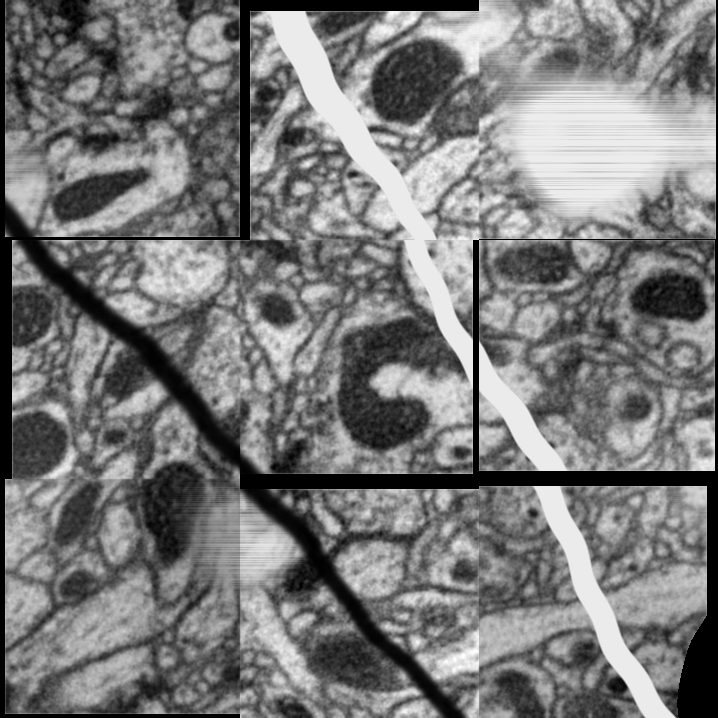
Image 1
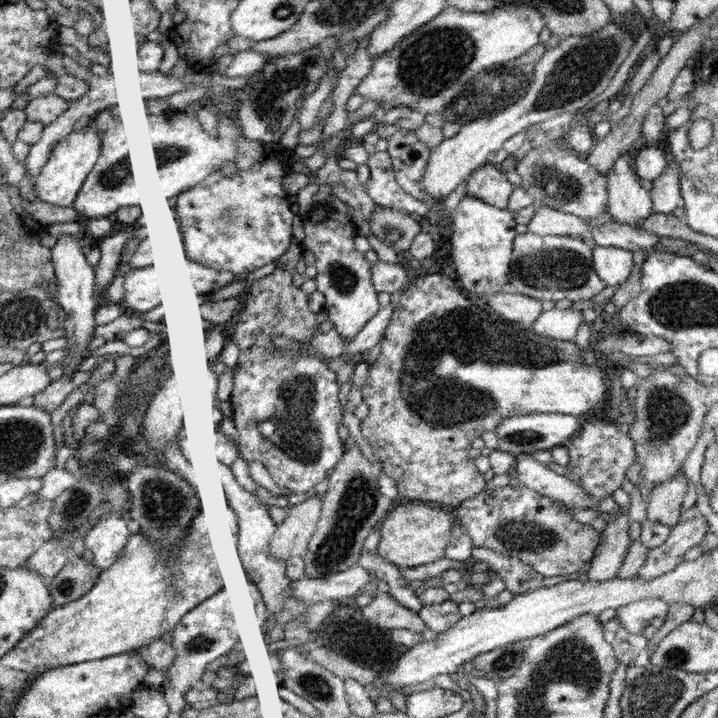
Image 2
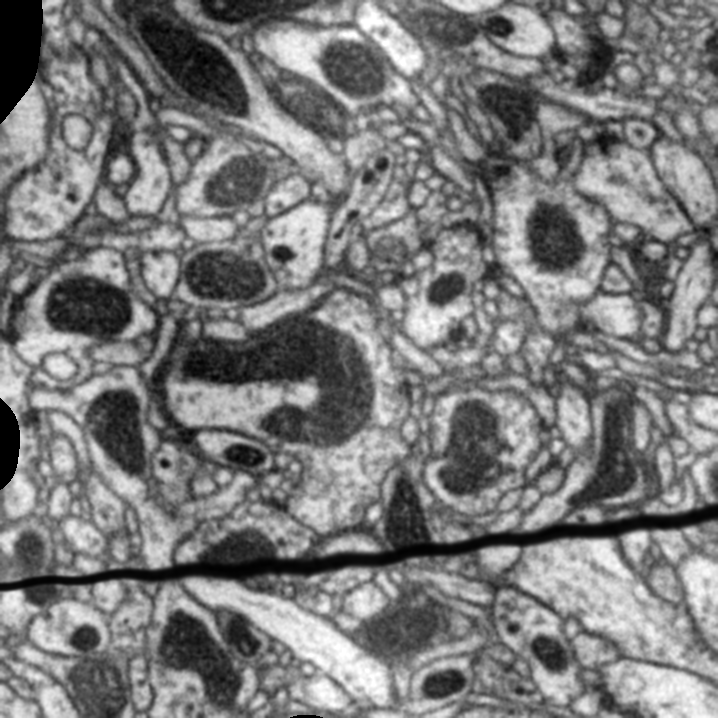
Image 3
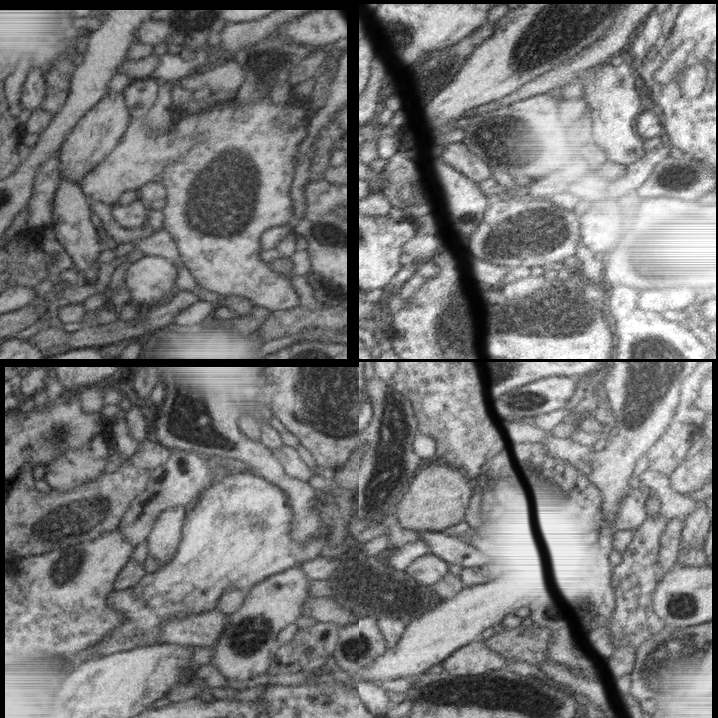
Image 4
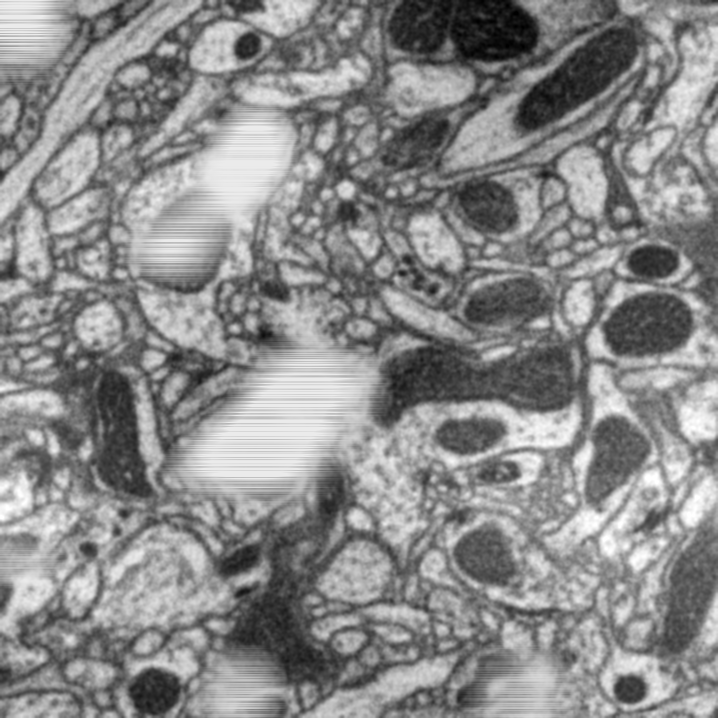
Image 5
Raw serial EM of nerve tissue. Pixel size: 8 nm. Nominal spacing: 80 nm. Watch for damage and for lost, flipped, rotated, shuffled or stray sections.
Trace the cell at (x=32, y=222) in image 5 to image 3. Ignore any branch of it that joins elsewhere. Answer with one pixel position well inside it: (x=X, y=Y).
(x=696, y=274)

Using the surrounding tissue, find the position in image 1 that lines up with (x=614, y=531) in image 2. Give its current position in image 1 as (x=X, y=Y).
(x=547, y=558)

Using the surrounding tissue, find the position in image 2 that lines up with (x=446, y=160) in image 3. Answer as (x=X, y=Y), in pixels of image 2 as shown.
(x=337, y=143)

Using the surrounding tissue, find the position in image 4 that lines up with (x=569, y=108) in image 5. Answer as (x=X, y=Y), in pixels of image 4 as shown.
(x=583, y=30)

